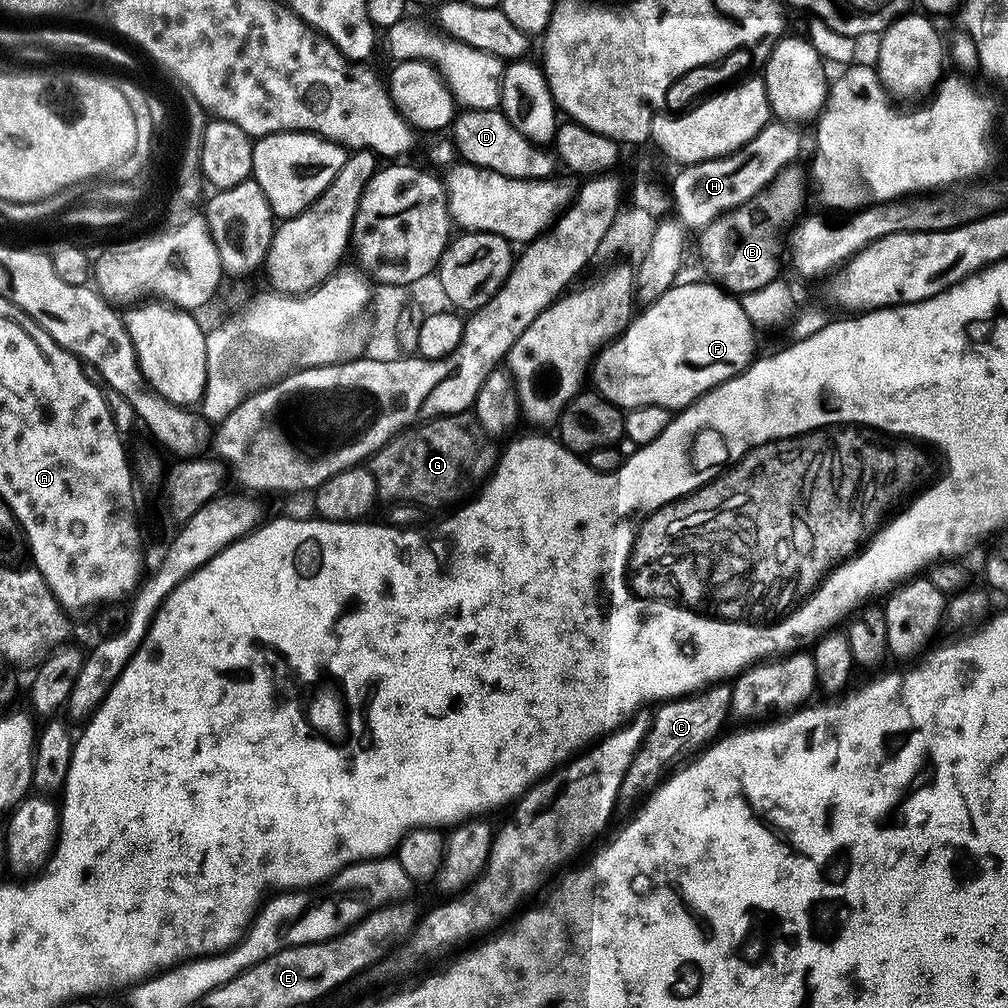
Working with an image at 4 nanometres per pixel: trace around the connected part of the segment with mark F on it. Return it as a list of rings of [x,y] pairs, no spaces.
[[[677,282],[672,287],[666,290],[666,294],[662,294],[652,304],[647,305],[643,309],[644,312],[635,317],[632,323],[616,337],[610,344],[605,344],[600,349],[591,369],[590,380],[594,383],[595,391],[604,396],[612,404],[615,404],[617,408],[621,410],[627,410],[630,408],[637,408],[638,406],[662,406],[669,410],[683,410],[688,405],[693,404],[700,396],[705,396],[711,388],[717,388],[719,384],[725,384],[730,378],[740,375],[749,364],[752,363],[756,352],[756,335],[758,335],[757,329],[753,327],[750,318],[747,317],[746,312],[743,310],[741,301],[737,299],[735,295],[729,294],[723,287],[712,284],[683,284],[683,282]]]

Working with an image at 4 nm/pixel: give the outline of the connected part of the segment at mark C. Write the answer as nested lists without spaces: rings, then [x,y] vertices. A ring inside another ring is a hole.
[[[717,682],[687,696],[663,701],[655,711],[651,713],[652,724],[648,727],[648,733],[644,735],[640,749],[634,754],[622,778],[619,795],[621,801],[639,801],[647,797],[665,779],[666,773],[673,767],[671,764],[679,756],[691,757],[713,743],[721,735],[720,727],[723,726],[724,719],[729,719],[732,711],[732,690],[727,683]]]

